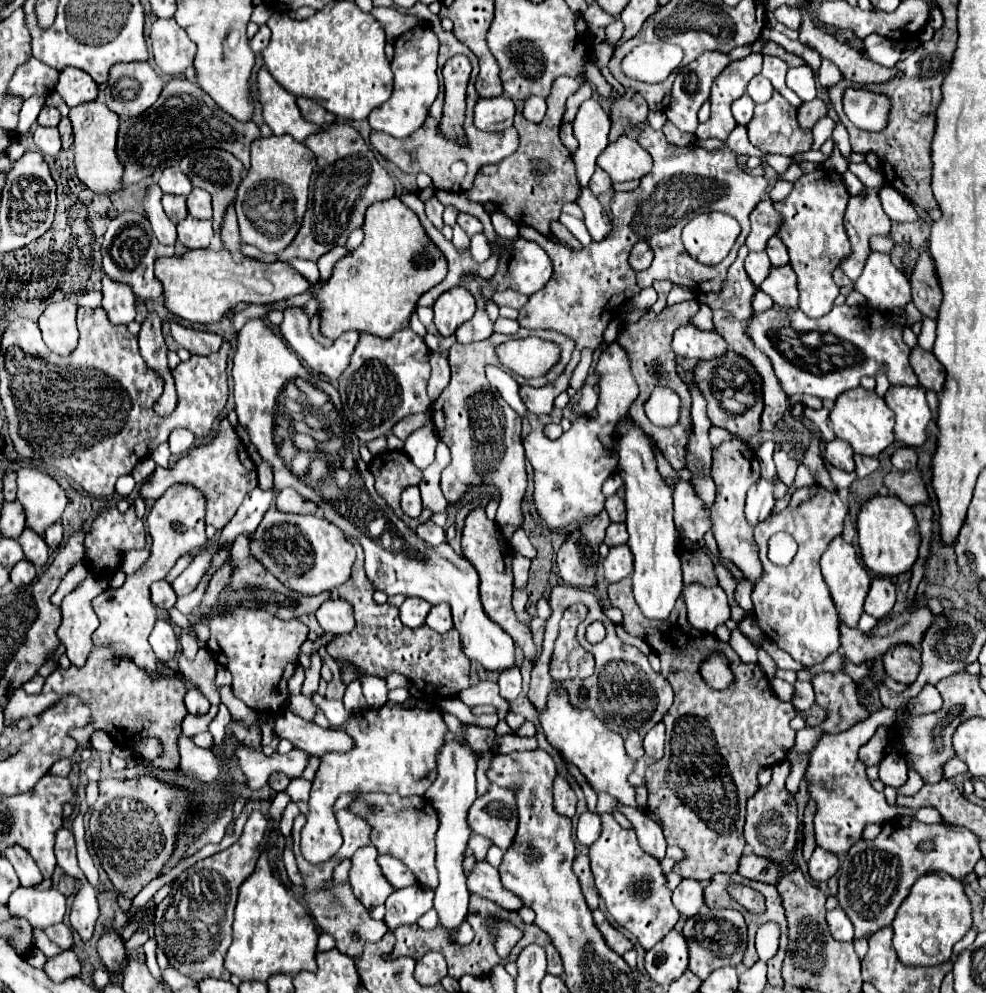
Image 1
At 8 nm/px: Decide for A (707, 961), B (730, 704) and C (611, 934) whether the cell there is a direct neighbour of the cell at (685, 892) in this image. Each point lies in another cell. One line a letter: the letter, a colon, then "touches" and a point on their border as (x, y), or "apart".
A: touches (694, 915)
B: touches (694, 879)
C: apart

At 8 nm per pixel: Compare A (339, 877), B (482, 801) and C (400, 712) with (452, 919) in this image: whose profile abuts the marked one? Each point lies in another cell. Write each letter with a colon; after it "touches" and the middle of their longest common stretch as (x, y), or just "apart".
A: apart
B: touches (466, 815)
C: touches (436, 764)

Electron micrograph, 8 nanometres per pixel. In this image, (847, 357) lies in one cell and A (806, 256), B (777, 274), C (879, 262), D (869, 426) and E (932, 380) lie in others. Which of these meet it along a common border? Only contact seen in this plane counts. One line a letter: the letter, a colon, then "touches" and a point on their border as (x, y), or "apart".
A: touches (814, 317)
B: touches (785, 307)
C: touches (877, 309)
D: touches (846, 391)
E: touches (912, 368)

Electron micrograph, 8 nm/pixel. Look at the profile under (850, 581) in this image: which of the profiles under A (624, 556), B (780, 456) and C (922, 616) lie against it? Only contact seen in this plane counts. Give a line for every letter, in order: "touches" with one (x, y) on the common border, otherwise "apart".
A: apart
B: apart
C: touches (848, 626)

